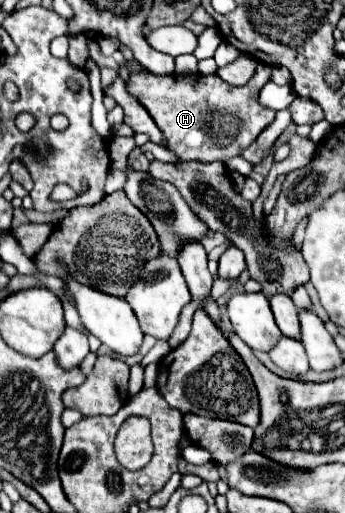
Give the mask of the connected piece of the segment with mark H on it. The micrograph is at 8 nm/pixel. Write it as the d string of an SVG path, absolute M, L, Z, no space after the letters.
M260 63L254 77L248 81L244 87L232 87L224 79L220 79L216 73L214 75L202 75L202 73L192 73L192 75L154 75L154 73L136 73L130 75L126 81L126 89L132 97L136 97L144 109L150 113L154 123L160 127L160 131L166 135L168 149L174 151L176 155L182 157L182 161L202 161L202 163L226 163L228 159L240 155L260 133L264 127L268 127L274 121L276 111L262 107L258 103L258 93L260 89L270 81L272 67Z

